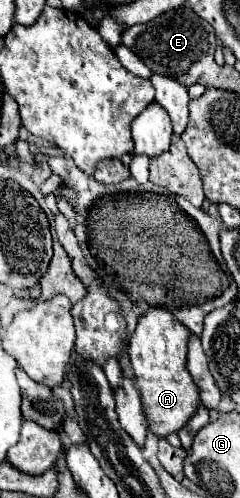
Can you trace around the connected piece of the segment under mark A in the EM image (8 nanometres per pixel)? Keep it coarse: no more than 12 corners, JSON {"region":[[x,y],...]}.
{"region":[[148,308],[130,364],[150,430],[190,420],[200,388],[186,368],[192,332]]}

